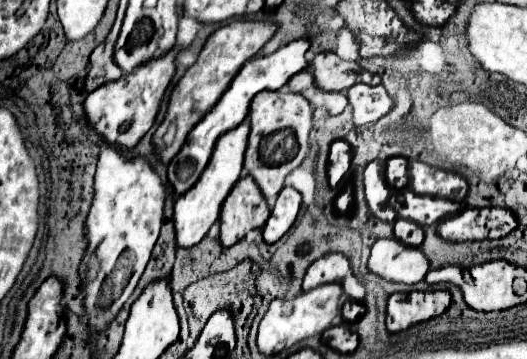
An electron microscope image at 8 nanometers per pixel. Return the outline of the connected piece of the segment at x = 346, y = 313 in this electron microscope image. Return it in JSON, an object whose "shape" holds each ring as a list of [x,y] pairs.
{"shape":[[[349,300],[343,305],[341,315],[344,321],[353,323],[358,320],[365,311],[365,306],[362,303]]]}

